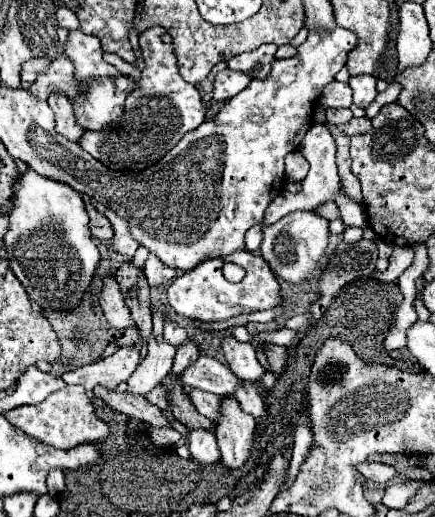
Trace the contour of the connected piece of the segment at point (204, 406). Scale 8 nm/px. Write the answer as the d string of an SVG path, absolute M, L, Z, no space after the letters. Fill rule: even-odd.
M190 389L188 397L192 397L190 401L194 403L194 407L196 407L196 411L200 415L206 415L212 421L218 419L220 403L222 403L220 395L214 395L214 393L208 393L208 391L200 391L200 389Z

